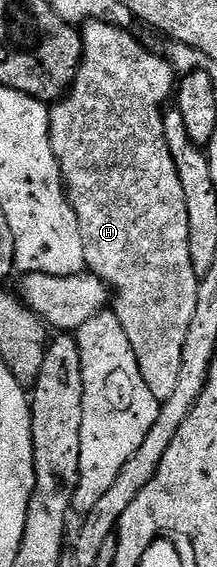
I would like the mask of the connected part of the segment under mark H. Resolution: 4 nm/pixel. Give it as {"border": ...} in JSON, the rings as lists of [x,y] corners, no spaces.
{"border":[[[91,20],[81,29],[82,64],[74,79],[74,87],[50,108],[50,141],[52,150],[58,159],[62,171],[62,180],[66,184],[66,194],[70,204],[76,210],[76,218],[80,222],[80,238],[84,242],[85,267],[93,275],[100,277],[112,293],[112,311],[124,326],[124,334],[128,334],[128,342],[132,342],[132,350],[136,354],[136,362],[140,366],[140,378],[148,385],[148,390],[157,400],[172,398],[180,375],[180,361],[184,355],[184,341],[188,338],[188,326],[192,323],[192,314],[196,314],[196,294],[200,277],[192,266],[192,250],[188,246],[190,231],[188,230],[188,202],[184,194],[184,186],[180,182],[180,174],[176,172],[176,162],[172,158],[172,150],[168,148],[168,138],[164,132],[166,103],[171,103],[176,92],[176,73],[165,55],[157,56],[149,52],[136,37],[133,31],[120,28],[117,24],[108,24],[105,20]]]}

